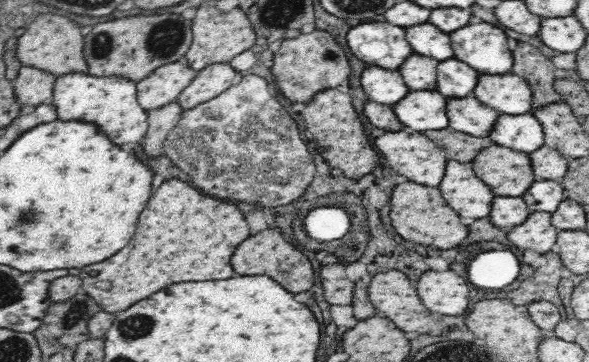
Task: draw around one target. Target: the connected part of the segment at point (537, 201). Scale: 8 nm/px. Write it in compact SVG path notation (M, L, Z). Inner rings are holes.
M540 180L534 182L528 192L524 194L524 200L528 204L530 212L554 212L560 201L565 198L564 189L559 180Z

